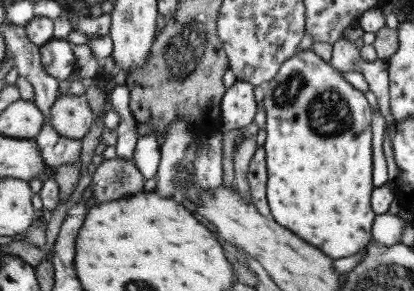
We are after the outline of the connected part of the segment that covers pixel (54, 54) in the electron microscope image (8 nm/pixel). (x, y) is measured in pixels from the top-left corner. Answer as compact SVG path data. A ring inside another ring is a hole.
M53 38L40 47L41 62L49 75L63 81L69 79L77 67L73 45L65 39Z

